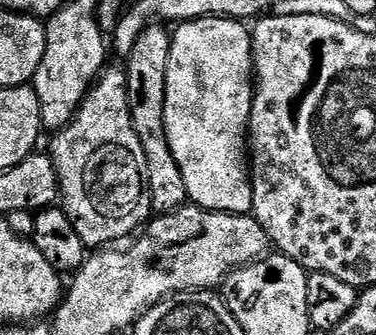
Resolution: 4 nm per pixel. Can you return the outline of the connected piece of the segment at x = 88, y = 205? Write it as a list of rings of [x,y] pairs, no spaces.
[[[121,63],[113,64],[103,68],[94,86],[82,99],[77,116],[65,128],[59,128],[53,133],[54,141],[48,149],[58,175],[60,206],[68,214],[72,226],[76,226],[76,234],[80,234],[90,250],[133,237],[152,216],[146,191],[144,146],[140,146],[140,138],[132,126],[130,99],[126,93],[126,70]]]

